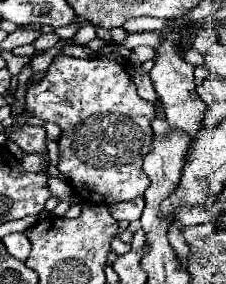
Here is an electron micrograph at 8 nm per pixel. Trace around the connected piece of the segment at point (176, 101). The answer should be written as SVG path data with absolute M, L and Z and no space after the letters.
M165 31L163 41L153 49L155 51L155 65L149 71L153 87L157 91L157 97L165 105L165 115L169 127L177 127L177 131L185 131L189 137L195 137L197 131L203 125L205 119L205 101L197 95L197 85L193 81L193 65L185 63L179 55L179 45L181 45L181 33L179 31Z

